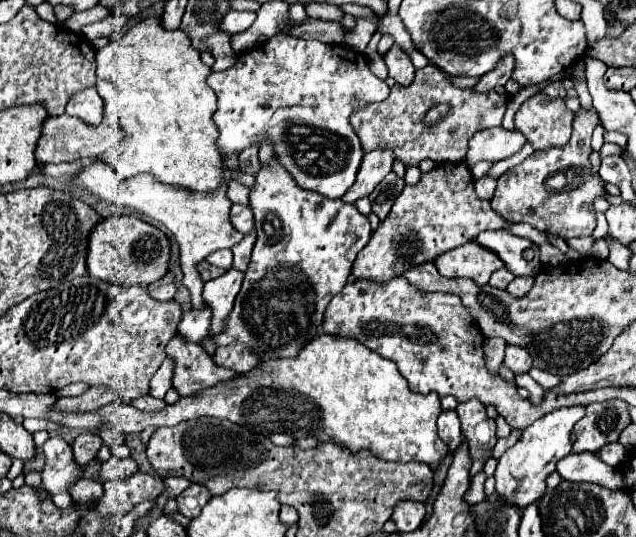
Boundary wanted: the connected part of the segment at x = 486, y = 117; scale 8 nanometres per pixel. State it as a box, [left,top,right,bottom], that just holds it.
[351,63,509,165]

